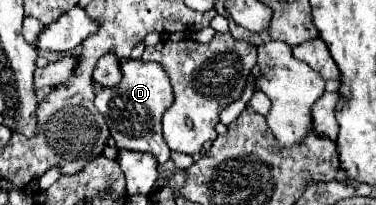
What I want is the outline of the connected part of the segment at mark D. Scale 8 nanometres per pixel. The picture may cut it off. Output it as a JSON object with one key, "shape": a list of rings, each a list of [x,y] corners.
{"shape":[[[121,61],[123,69],[123,79],[117,87],[109,89],[99,89],[95,97],[95,107],[99,113],[107,119],[107,127],[111,135],[117,141],[119,149],[131,149],[131,151],[147,151],[157,157],[159,164],[163,165],[171,149],[167,147],[161,131],[161,119],[163,111],[171,107],[175,101],[171,81],[163,69],[161,63],[145,63],[145,61]]]}

